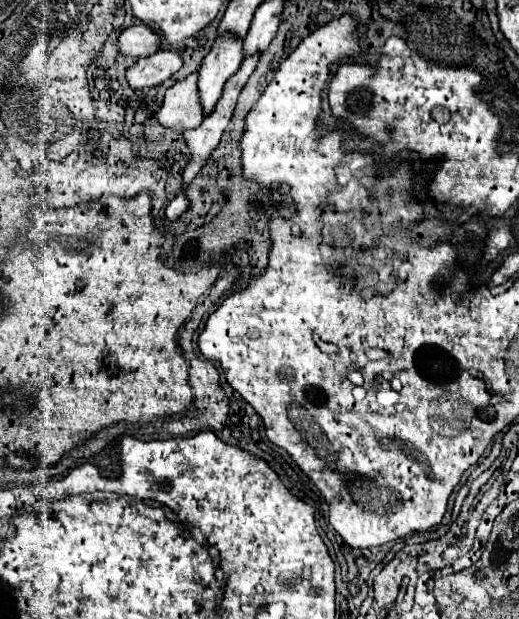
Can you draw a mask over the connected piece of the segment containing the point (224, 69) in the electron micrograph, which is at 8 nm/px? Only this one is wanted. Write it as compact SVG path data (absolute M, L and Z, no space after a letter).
M231 32L219 36L211 46L211 52L205 56L199 70L199 94L205 114L213 110L221 98L225 80L237 72L243 60L243 38L237 38Z

